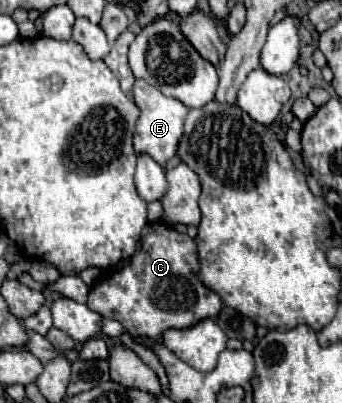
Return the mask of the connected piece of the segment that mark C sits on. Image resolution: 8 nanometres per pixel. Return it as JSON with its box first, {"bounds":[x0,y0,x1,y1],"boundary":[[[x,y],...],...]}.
{"bounds":[87,223,221,339],"boundary":[[[149,223],[143,229],[143,245],[123,269],[103,271],[103,277],[89,289],[87,305],[107,319],[121,321],[133,337],[157,339],[165,329],[191,327],[199,319],[215,319],[221,299],[197,277],[195,241],[165,223]]]}

